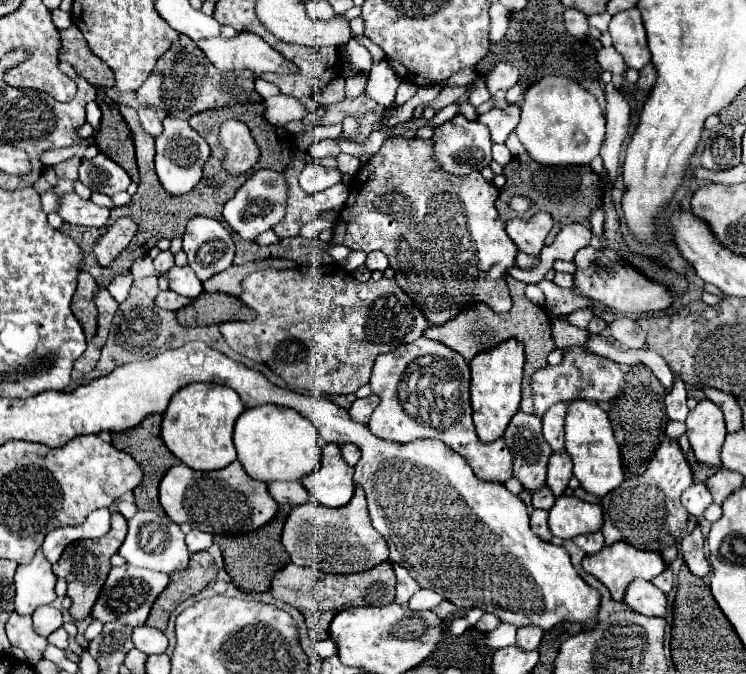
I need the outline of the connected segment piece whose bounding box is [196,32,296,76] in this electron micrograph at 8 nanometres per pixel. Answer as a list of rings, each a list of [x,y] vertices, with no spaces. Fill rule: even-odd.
[[[242,32],[234,38],[210,38],[200,40],[196,46],[208,56],[208,60],[220,70],[240,70],[250,68],[258,76],[262,72],[294,74],[296,66],[290,60],[284,60],[270,44],[264,44],[260,36]]]

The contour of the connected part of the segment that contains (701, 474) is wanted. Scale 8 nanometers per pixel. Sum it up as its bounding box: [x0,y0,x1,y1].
[686,450,720,482]

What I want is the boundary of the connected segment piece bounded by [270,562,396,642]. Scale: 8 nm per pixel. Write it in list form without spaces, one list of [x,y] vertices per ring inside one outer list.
[[[382,562],[376,568],[362,574],[346,574],[346,576],[324,574],[314,568],[288,564],[274,576],[270,592],[276,600],[290,604],[304,614],[308,630],[310,630],[310,638],[318,642],[328,638],[328,626],[338,612],[350,606],[386,606],[394,602],[394,584],[396,584],[396,576],[390,562]]]

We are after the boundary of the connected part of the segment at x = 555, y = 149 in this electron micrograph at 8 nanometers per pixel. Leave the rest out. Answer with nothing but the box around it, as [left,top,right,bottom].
[516,76,606,166]

